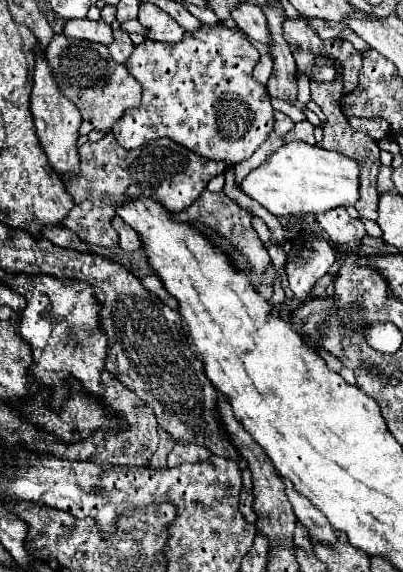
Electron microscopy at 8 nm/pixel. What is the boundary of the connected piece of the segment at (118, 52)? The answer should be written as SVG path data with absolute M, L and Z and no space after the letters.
M115 30L113 36L115 36L115 40L113 40L113 44L109 46L109 52L111 52L111 56L113 56L115 62L125 64L127 58L131 56L131 52L133 52L133 42L131 42L131 38L129 38L129 32L125 32L125 30Z

